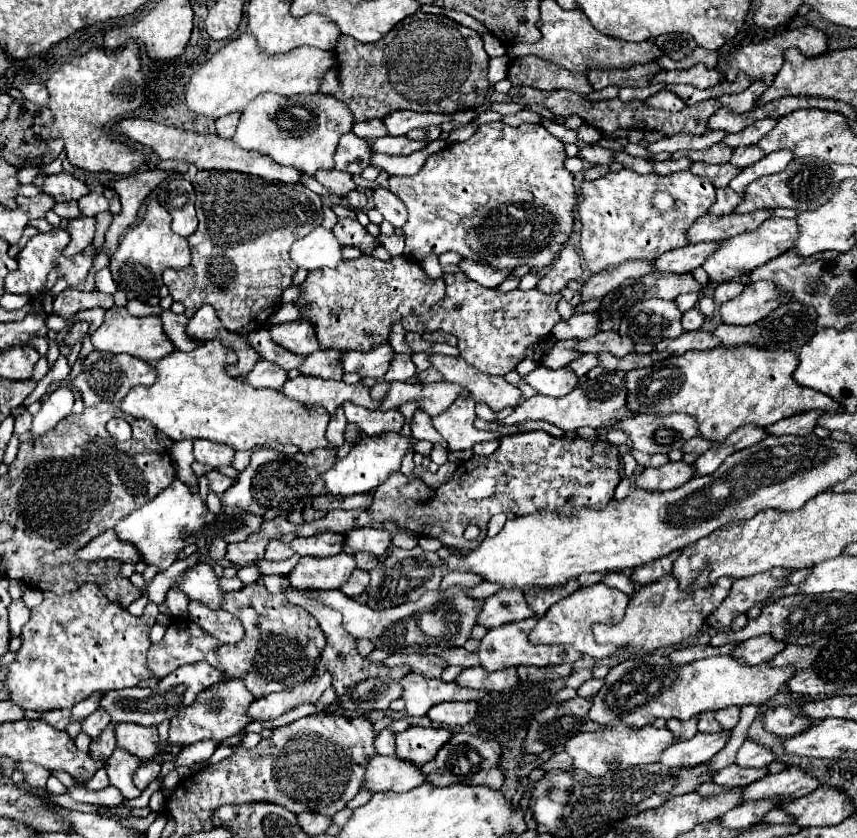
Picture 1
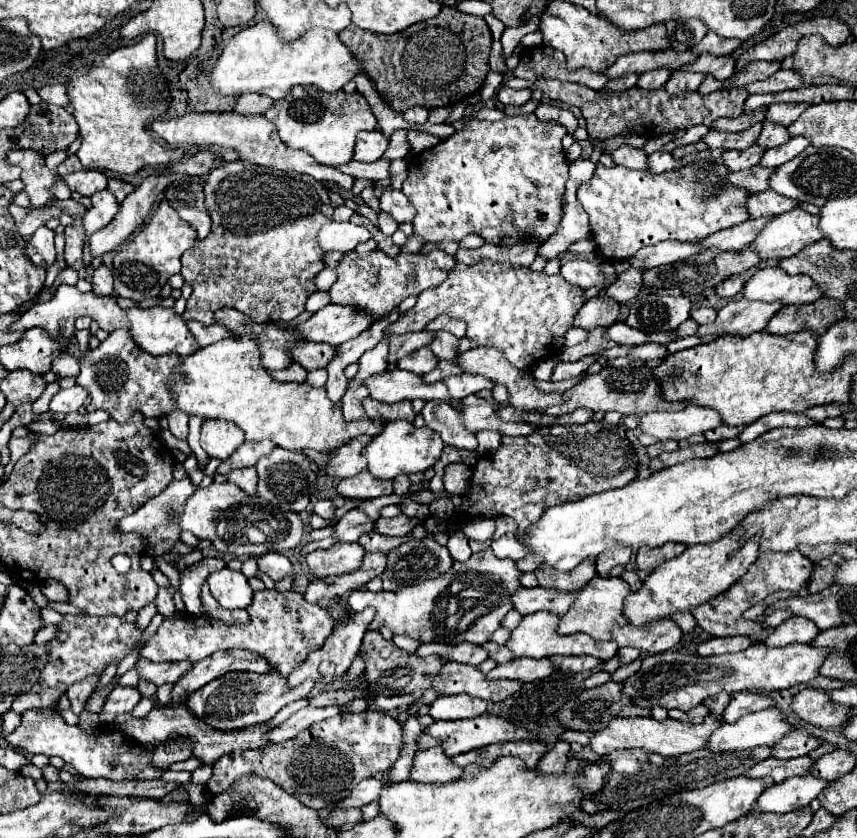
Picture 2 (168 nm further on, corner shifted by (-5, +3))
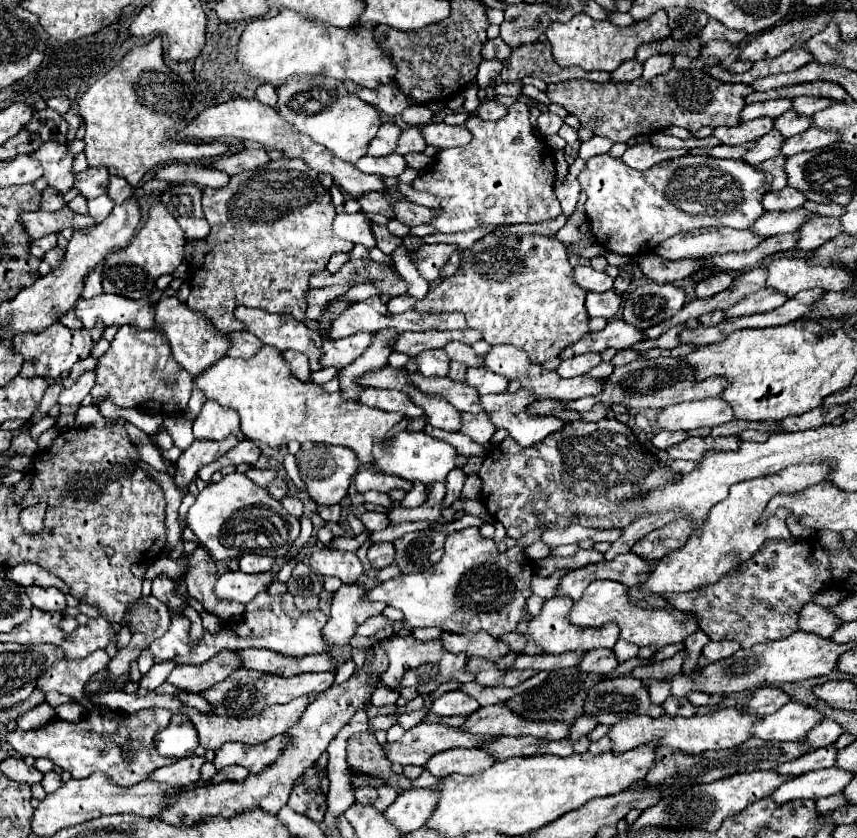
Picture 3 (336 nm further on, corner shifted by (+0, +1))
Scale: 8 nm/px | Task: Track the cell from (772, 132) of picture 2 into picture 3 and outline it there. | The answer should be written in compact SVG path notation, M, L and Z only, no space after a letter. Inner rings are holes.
M785 112L781 118L777 118L777 120L775 120L773 130L777 130L783 138L791 138L791 136L795 136L795 134L805 132L809 126L811 126L809 118L801 118L799 114Z

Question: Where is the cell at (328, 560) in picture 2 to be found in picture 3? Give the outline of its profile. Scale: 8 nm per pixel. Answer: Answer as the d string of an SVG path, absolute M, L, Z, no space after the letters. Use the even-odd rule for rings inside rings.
M317 550L309 556L309 564L315 572L321 572L323 576L341 578L345 584L347 574L363 574L363 564L359 562L357 554L345 550Z

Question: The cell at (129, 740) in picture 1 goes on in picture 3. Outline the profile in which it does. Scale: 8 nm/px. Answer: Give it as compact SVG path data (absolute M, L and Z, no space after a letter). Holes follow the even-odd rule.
M301 696L301 698L291 700L289 704L283 704L283 706L269 706L269 710L263 710L257 718L215 718L215 716L201 714L199 710L189 708L189 706L181 706L177 710L177 714L189 716L189 720L193 722L193 726L199 734L199 744L205 750L219 750L225 742L243 742L243 744L255 746L255 744L267 742L269 738L273 738L277 734L285 734L285 732L289 732L291 726L295 726L299 722L305 708L307 708L307 698Z

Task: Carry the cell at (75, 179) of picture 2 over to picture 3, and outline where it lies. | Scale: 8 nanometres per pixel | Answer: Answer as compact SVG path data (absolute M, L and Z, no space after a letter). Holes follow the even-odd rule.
M89 168L75 176L75 188L79 190L81 196L91 200L107 192L107 180L109 180L109 172L105 168Z

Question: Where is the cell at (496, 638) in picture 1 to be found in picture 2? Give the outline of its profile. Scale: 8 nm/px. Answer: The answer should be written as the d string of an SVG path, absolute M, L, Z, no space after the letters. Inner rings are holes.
M536 612L536 614L528 614L522 618L520 626L516 630L512 630L512 636L508 640L508 648L512 650L512 654L516 658L520 656L530 656L530 658L548 658L548 656L596 656L600 660L610 660L612 656L616 656L618 652L618 644L614 644L614 640L594 640L586 634L570 634L570 636L562 636L558 634L558 620L560 616L554 616L552 612Z

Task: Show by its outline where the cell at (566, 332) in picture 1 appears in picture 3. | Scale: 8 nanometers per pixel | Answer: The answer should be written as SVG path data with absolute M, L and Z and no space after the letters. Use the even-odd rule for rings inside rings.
M607 290L607 292L601 292L601 294L589 292L587 302L585 302L589 318L601 316L601 318L611 320L619 312L619 306L621 306L621 296L617 296L613 290Z

